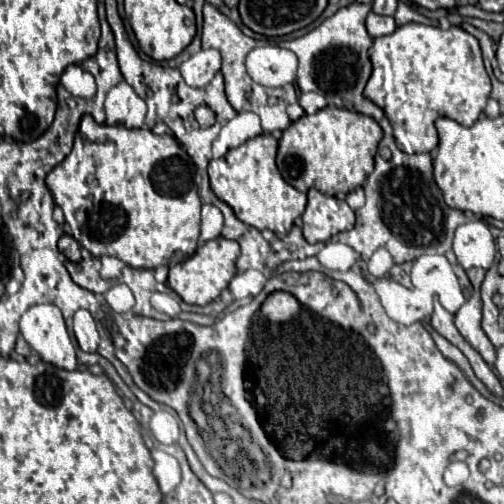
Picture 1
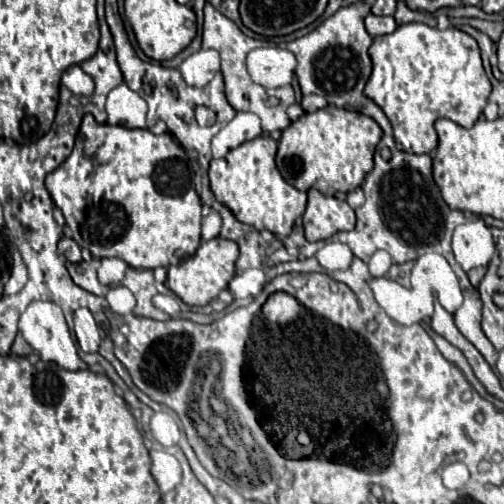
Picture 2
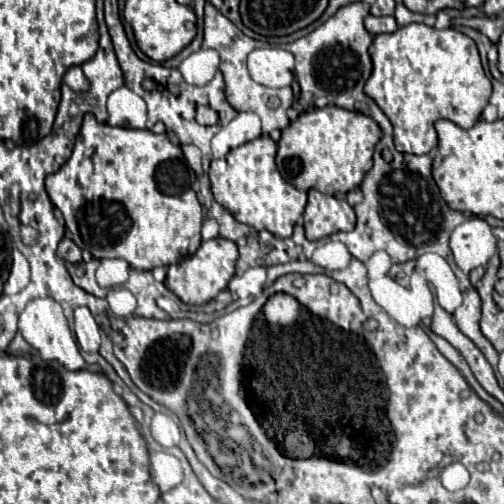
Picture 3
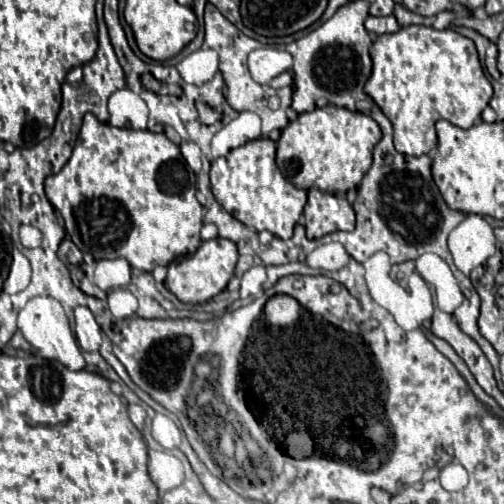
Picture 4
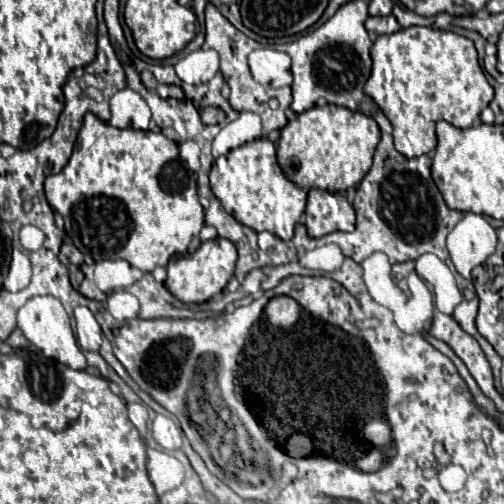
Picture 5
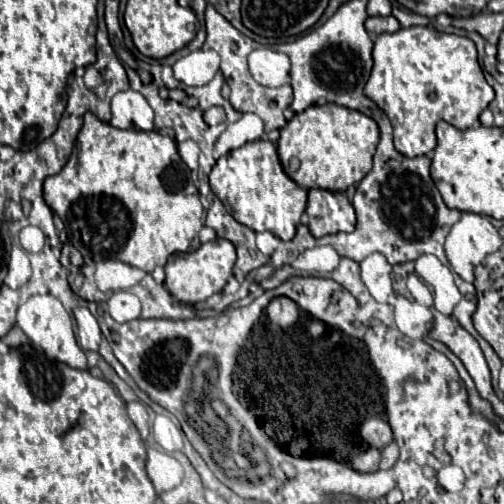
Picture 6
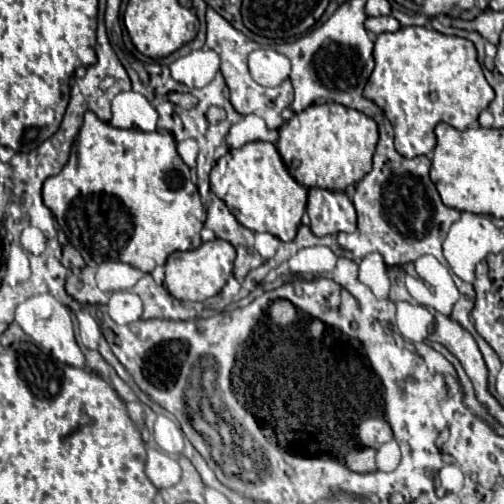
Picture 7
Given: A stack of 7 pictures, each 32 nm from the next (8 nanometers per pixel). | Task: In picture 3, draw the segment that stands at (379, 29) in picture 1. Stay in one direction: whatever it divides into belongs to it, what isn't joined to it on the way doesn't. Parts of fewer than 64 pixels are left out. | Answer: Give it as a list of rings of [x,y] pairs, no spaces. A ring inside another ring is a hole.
[[[368,16],[364,20],[364,24],[366,24],[366,30],[370,34],[374,34],[374,36],[386,34],[386,32],[396,32],[398,30],[398,24],[396,24],[396,18],[394,16],[380,16],[380,18]]]

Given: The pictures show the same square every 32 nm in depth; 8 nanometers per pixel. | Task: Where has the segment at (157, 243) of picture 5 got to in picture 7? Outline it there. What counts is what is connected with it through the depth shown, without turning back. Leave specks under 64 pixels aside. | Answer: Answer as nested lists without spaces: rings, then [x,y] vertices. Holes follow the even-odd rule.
[[[94,112],[84,114],[84,124],[72,144],[70,160],[60,174],[50,176],[42,190],[44,204],[56,216],[70,244],[96,264],[118,260],[142,272],[162,266],[176,250],[194,250],[200,246],[200,230],[204,226],[205,208],[200,202],[190,168],[176,152],[176,140],[170,132],[120,130],[102,122]]]

